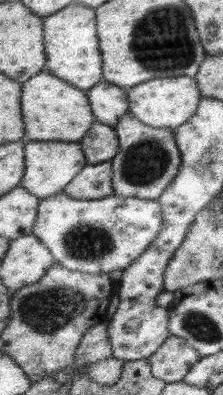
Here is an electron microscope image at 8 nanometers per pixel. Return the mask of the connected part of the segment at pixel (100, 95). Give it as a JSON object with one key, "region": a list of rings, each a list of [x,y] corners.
{"region":[[[103,80],[87,93],[99,123],[114,127],[130,112],[127,90],[114,83]]]}

